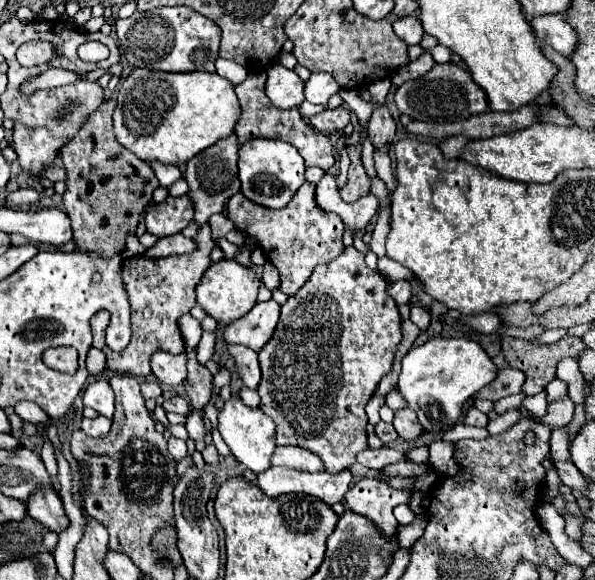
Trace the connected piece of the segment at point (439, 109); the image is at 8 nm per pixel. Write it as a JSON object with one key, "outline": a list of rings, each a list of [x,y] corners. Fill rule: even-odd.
{"outline":[[[443,63],[435,65],[425,77],[403,83],[395,93],[395,103],[401,113],[411,115],[415,121],[435,121],[435,123],[449,123],[453,119],[467,119],[469,115],[483,113],[487,109],[487,97],[479,89],[479,85],[471,79],[471,75],[453,65]]]}

